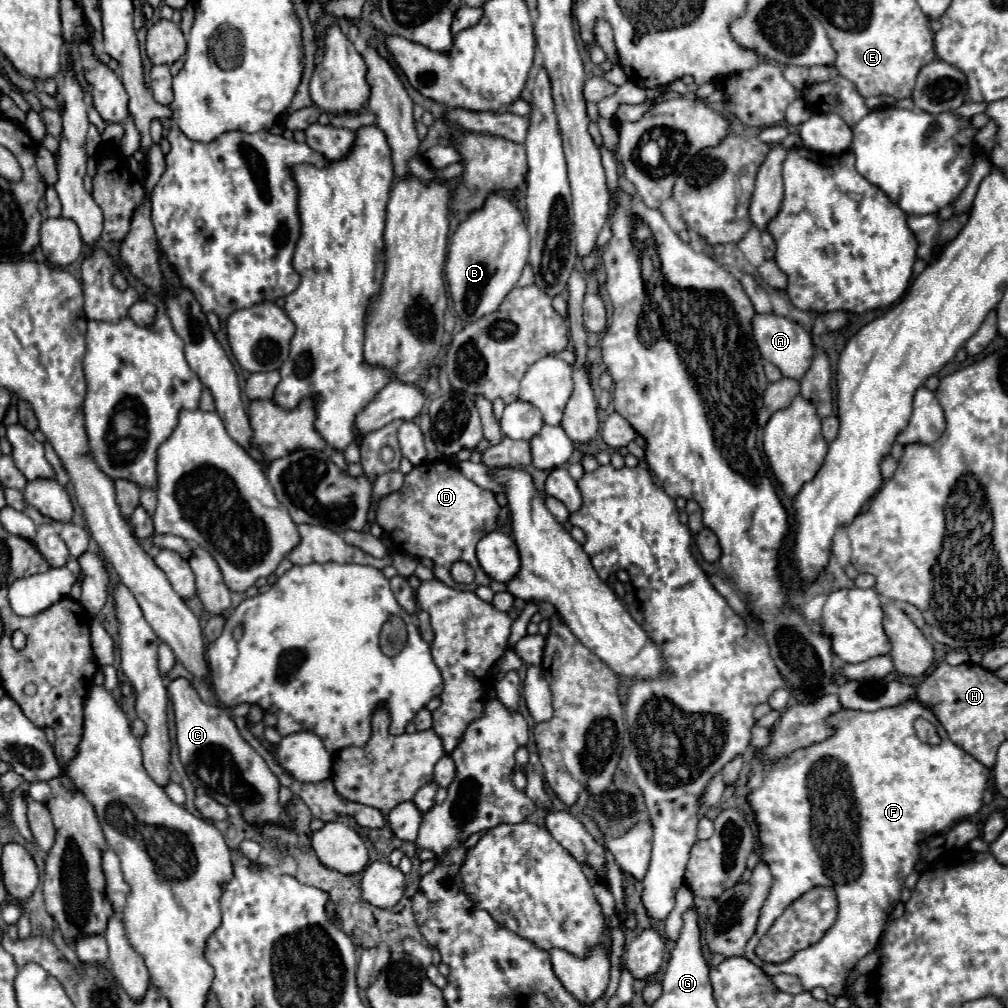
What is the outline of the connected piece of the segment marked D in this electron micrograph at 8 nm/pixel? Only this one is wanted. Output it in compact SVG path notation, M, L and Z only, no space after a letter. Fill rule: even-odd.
M424 461L420 465L416 465L404 479L404 485L400 491L390 493L386 497L380 499L378 503L378 513L376 513L376 523L390 535L390 539L394 541L394 545L404 551L410 553L418 559L428 557L434 561L434 575L444 581L446 585L460 589L460 591L474 591L478 585L490 585L490 577L484 573L484 569L480 567L478 559L476 559L476 543L488 535L490 531L496 529L496 517L498 517L500 505L496 503L496 495L492 491L484 491L482 487L478 487L476 483L472 483L468 477L462 475L460 469L456 469L454 465L446 463L446 461ZM454 561L466 561L476 577L470 585L462 585L456 583L450 575L450 567Z

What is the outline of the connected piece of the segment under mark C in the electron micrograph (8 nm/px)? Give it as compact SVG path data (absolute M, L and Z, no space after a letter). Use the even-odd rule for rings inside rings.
M184 677L168 683L168 695L174 705L176 743L180 761L196 789L206 789L218 803L238 803L248 823L286 823L288 817L278 803L280 783L266 761L240 737L230 713L218 705L204 703L192 683Z

